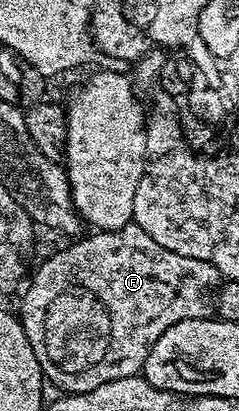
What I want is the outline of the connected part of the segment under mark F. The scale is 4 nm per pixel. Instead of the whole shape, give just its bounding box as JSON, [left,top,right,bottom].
[19,224,219,394]

